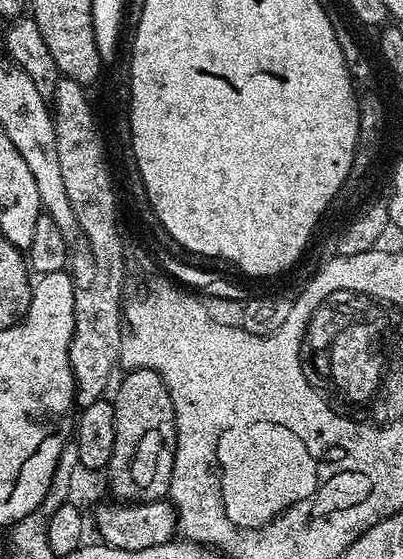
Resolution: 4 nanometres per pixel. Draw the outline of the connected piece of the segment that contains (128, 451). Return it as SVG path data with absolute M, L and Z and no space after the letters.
M132 369L112 396L116 415L116 443L108 466L108 489L122 503L161 501L170 492L172 463L178 436L174 408L164 379L154 369Z

